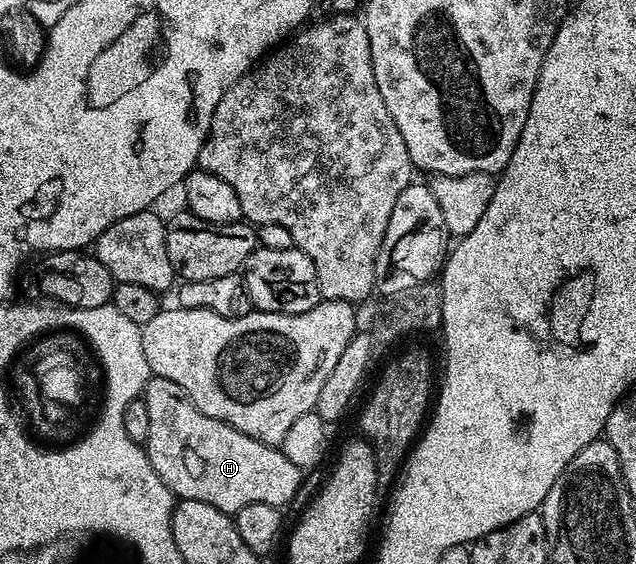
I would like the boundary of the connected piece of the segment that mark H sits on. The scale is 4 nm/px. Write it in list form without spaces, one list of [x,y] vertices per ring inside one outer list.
[[[151,375],[140,399],[148,406],[150,419],[144,445],[146,457],[178,500],[208,502],[216,510],[233,514],[253,504],[271,504],[281,509],[297,494],[303,469],[292,466],[275,445],[248,438],[248,434],[208,418],[176,382]]]

